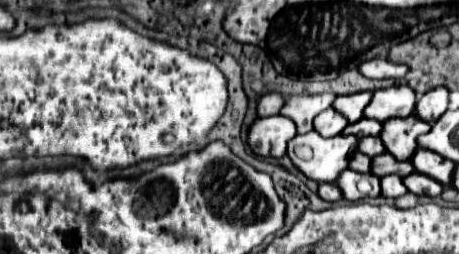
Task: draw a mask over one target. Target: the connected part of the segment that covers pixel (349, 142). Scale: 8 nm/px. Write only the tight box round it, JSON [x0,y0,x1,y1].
[288,130,358,182]

